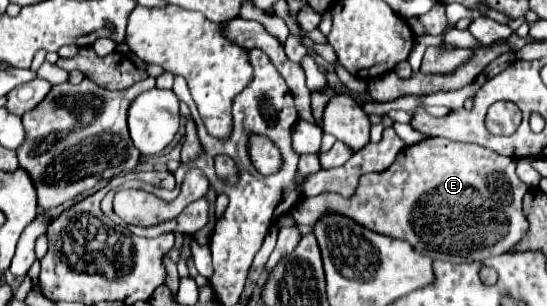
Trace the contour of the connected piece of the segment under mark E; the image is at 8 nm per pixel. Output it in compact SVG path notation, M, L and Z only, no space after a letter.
M428 138L398 152L394 164L388 170L364 174L354 198L348 200L340 194L324 192L300 202L300 206L296 206L296 210L290 214L294 216L296 224L306 226L314 226L326 214L338 214L358 222L376 234L406 240L416 252L436 250L468 260L486 260L490 256L510 252L528 234L528 220L522 212L522 198L528 192L528 186L516 176L514 170L516 160L494 150L476 144L452 142L448 138Z

